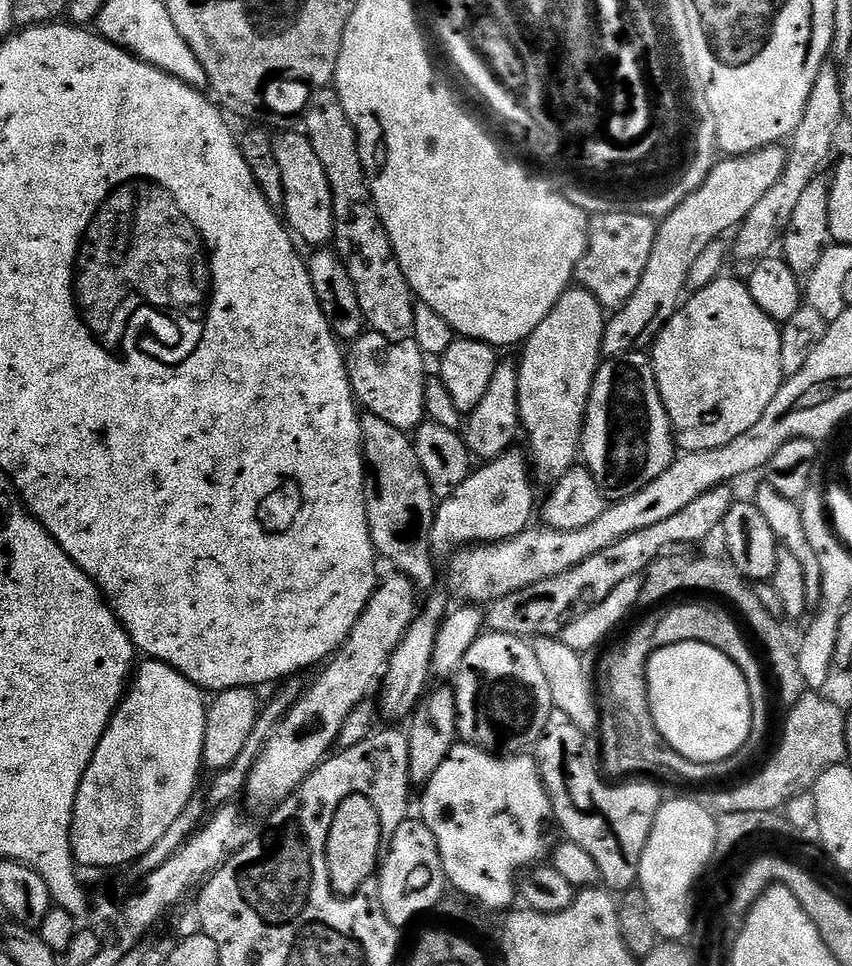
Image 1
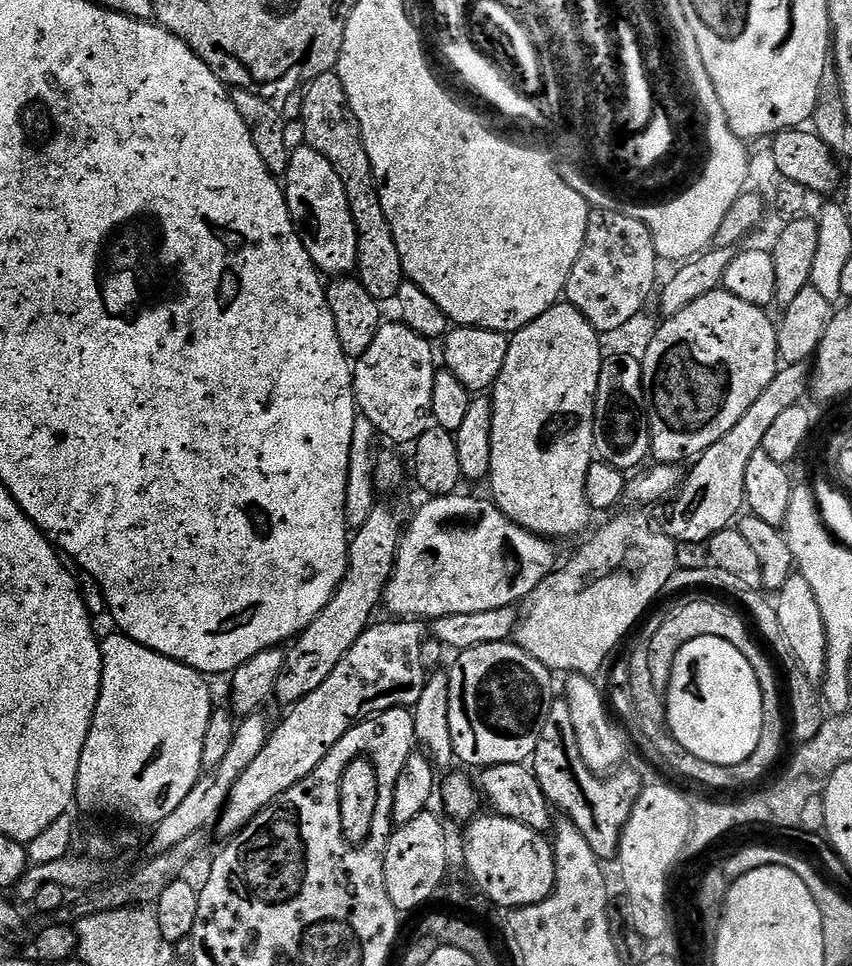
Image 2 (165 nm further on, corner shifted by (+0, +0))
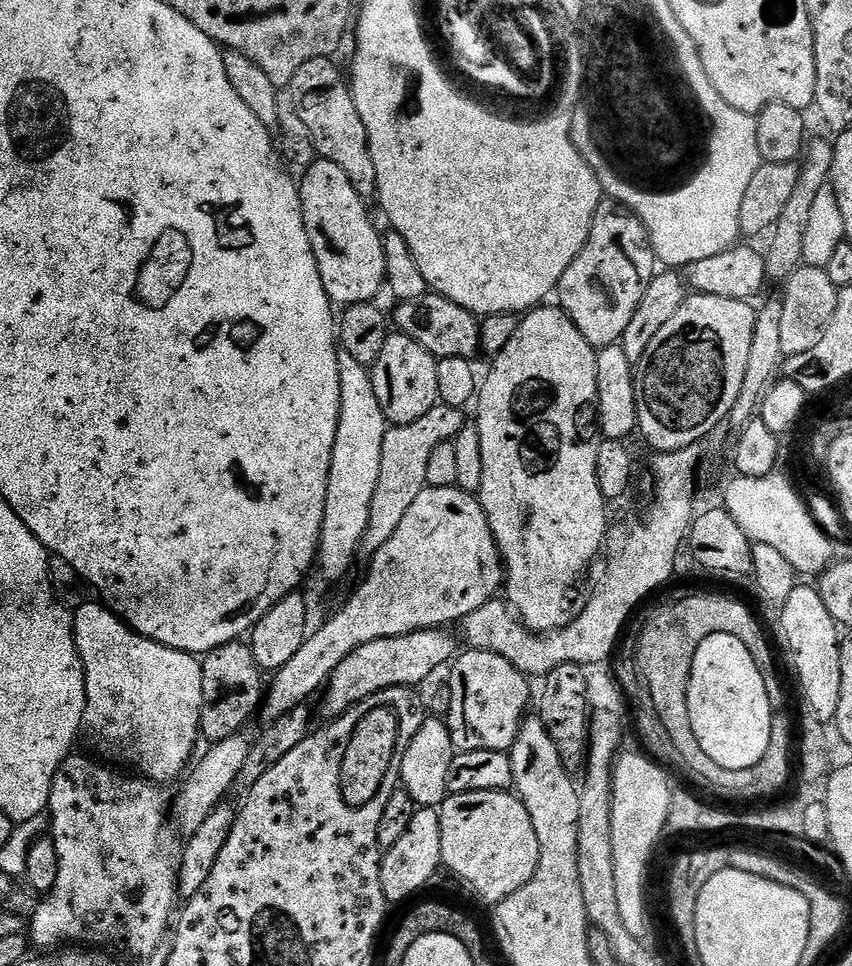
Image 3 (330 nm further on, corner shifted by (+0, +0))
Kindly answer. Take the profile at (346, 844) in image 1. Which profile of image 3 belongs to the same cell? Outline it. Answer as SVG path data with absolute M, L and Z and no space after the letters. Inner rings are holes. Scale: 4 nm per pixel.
M380 703L370 710L370 716L362 722L358 734L352 740L352 746L346 756L346 766L344 766L344 794L350 804L364 804L364 808L371 807L375 800L384 790L385 780L394 765L396 758L396 744L398 736L402 736L402 724L400 724L400 708L396 704Z

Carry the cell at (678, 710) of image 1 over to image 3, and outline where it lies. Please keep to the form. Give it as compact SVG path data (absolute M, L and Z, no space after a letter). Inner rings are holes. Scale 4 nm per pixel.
M710 634L698 654L694 654L692 673L686 685L686 703L690 706L690 726L694 726L695 737L703 750L714 758L720 766L728 770L746 770L759 765L768 755L772 741L772 714L766 682L760 673L760 667L754 662L752 649L730 634Z

